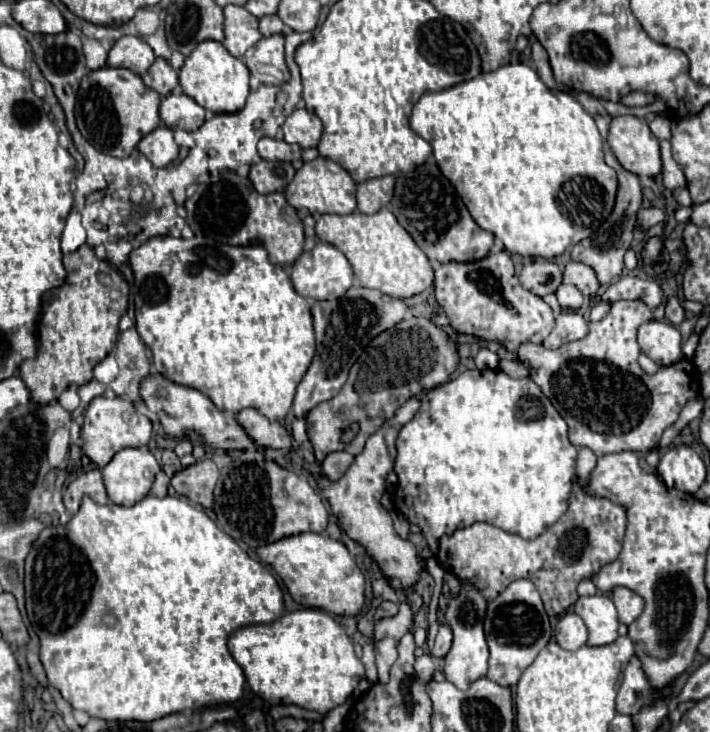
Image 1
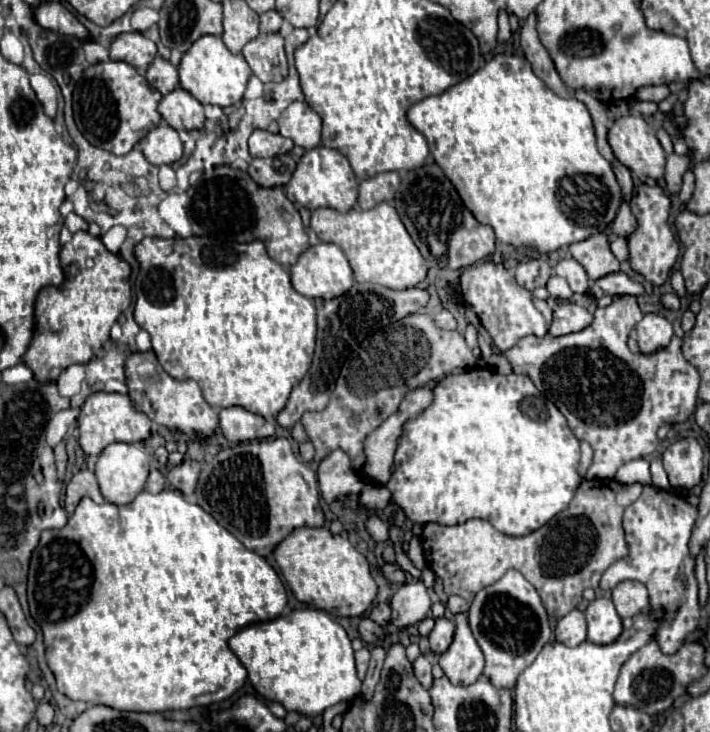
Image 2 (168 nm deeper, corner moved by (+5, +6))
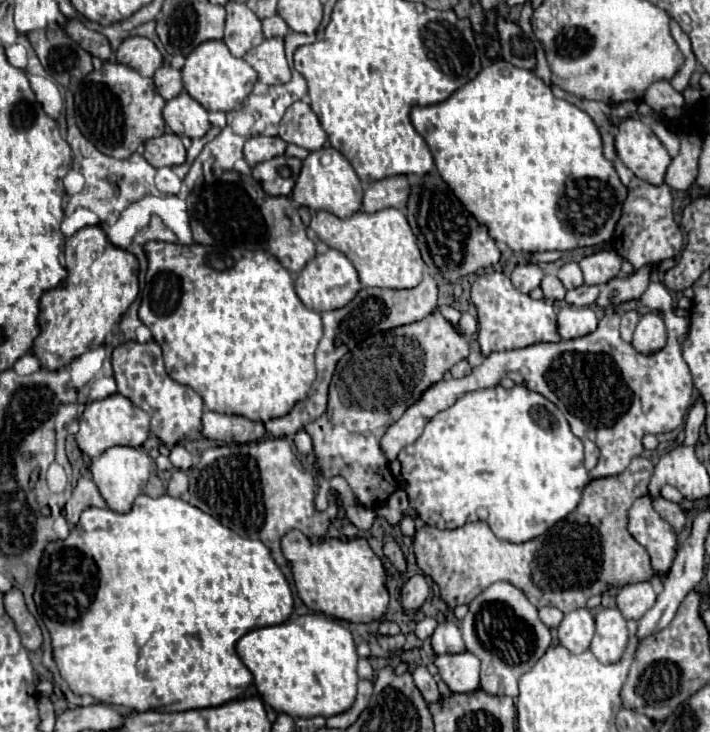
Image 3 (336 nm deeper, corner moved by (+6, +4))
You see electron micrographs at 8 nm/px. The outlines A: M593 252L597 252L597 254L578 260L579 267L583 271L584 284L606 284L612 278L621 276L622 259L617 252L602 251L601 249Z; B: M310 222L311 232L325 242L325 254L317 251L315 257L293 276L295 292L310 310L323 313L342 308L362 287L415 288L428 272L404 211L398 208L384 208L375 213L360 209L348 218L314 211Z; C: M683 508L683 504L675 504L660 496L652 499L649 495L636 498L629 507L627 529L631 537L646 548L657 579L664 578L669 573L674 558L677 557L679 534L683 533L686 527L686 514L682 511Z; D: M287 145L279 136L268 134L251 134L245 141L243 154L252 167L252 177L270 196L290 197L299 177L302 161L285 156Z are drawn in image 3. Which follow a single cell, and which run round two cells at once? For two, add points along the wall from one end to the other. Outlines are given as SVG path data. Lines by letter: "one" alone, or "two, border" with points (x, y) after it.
A: one
B: two, border (325, 248), (332, 247), (338, 249), (346, 257), (354, 267), (362, 286)
C: two, border (652, 499), (651, 503), (654, 509), (679, 533)
D: two, border (284, 155), (276, 155), (251, 166)

